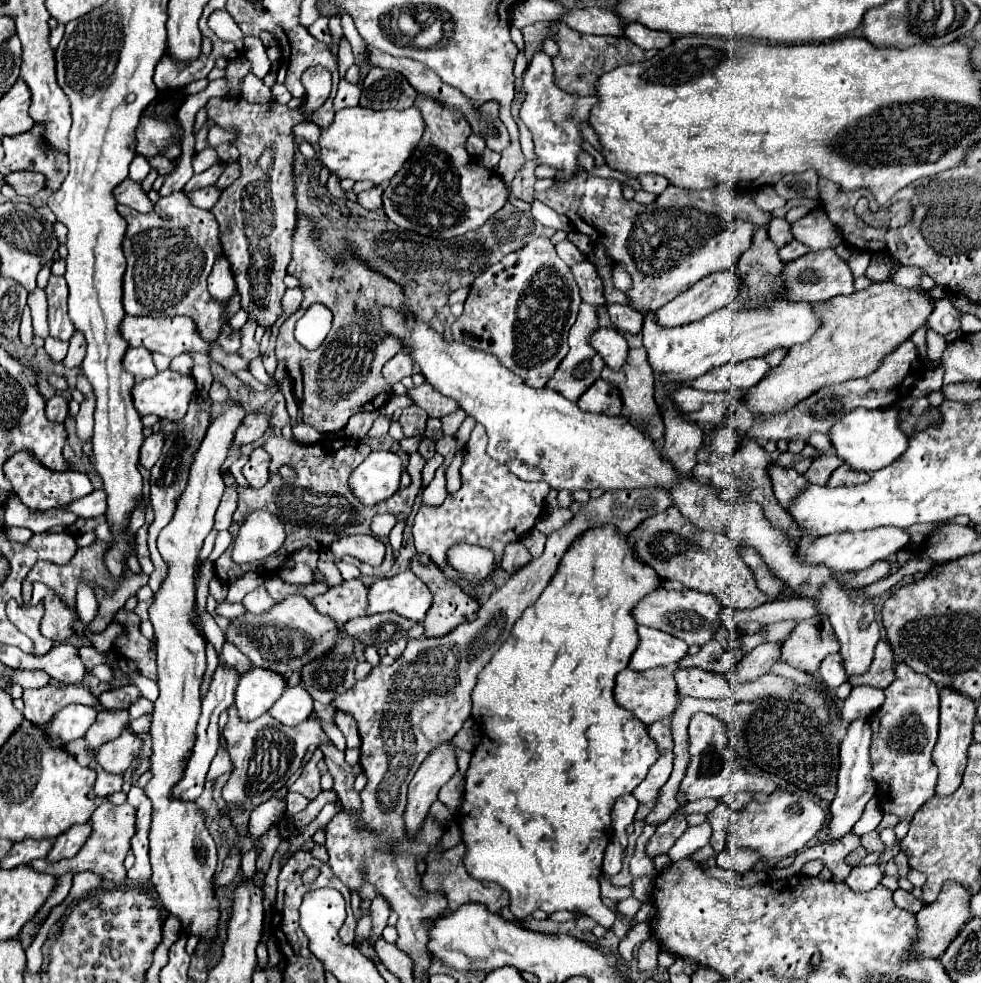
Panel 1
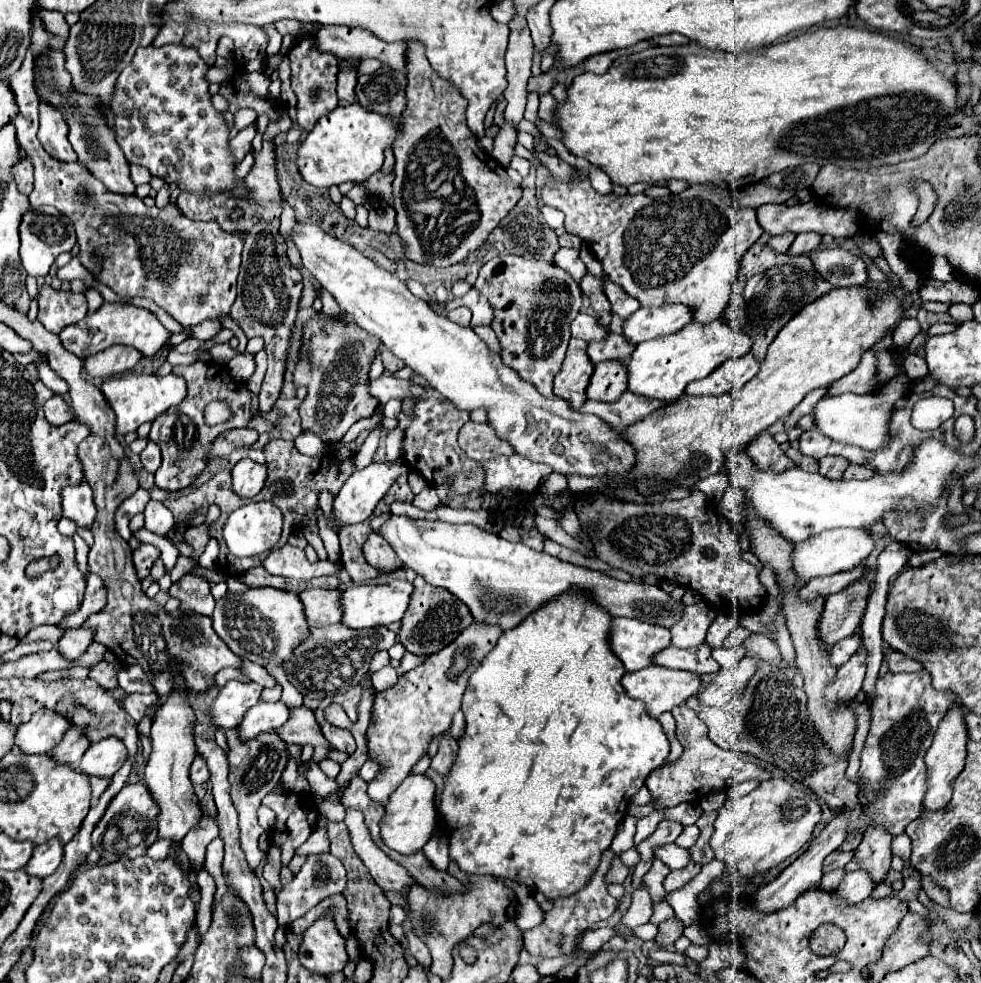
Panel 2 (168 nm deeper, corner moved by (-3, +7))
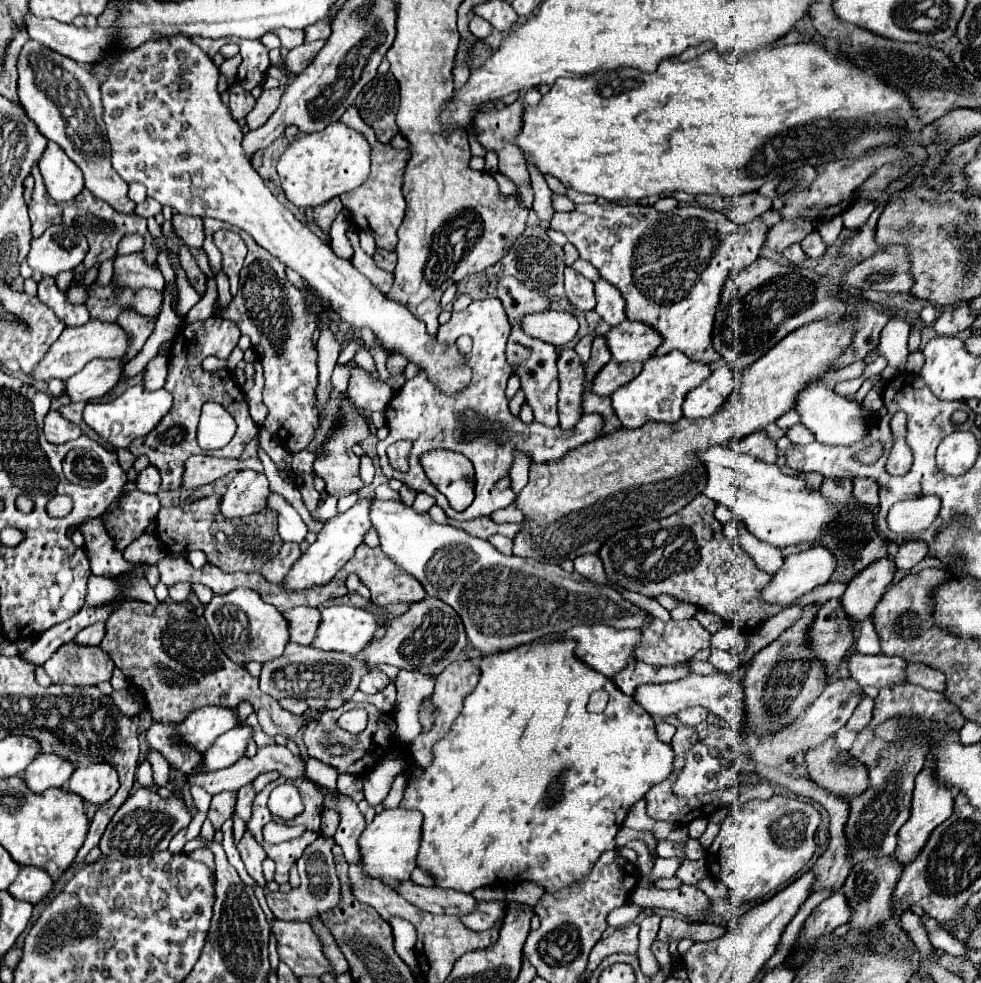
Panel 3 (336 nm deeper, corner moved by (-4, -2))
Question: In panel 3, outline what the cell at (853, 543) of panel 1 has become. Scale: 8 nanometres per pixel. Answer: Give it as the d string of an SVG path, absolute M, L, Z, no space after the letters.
M815 546L797 554L789 554L771 584L761 592L761 598L775 604L791 604L809 590L827 584L837 568L833 552L825 546Z

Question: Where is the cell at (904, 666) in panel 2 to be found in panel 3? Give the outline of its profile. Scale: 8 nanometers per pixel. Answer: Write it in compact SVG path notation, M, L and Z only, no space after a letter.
M907 664L905 674L907 674L907 682L919 684L927 690L937 690L937 692L945 690L945 676L939 670L929 668L927 664Z

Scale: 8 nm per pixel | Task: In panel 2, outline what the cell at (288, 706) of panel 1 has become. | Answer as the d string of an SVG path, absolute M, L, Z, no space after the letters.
M282 701L258 703L258 705L254 705L246 711L242 723L236 727L238 729L238 739L240 741L250 741L258 733L274 731L276 727L284 725L286 719L288 719L288 707Z

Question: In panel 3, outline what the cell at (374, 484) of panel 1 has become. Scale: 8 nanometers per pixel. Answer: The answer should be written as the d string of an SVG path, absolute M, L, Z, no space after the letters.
M361 498L357 500L347 512L333 516L323 524L323 530L317 534L317 540L309 546L309 550L297 560L293 570L289 572L285 580L285 588L289 590L303 590L319 584L327 584L335 572L353 556L357 546L363 542L363 536L371 530L371 520L369 520L369 504L373 504L371 498Z

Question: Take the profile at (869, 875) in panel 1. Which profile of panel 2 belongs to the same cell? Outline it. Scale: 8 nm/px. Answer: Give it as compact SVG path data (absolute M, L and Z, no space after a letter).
M852 871L852 873L844 875L840 885L834 889L834 893L844 903L854 905L854 903L862 903L866 897L870 897L872 889L874 889L872 879L868 879L868 875L864 875L864 871Z

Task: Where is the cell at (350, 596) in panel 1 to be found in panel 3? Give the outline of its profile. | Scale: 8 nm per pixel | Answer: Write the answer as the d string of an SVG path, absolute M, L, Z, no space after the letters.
M297 606L289 612L285 612L285 618L289 620L289 632L291 632L293 642L297 642L297 644L313 642L313 636L317 636L317 624L321 624L319 608Z

